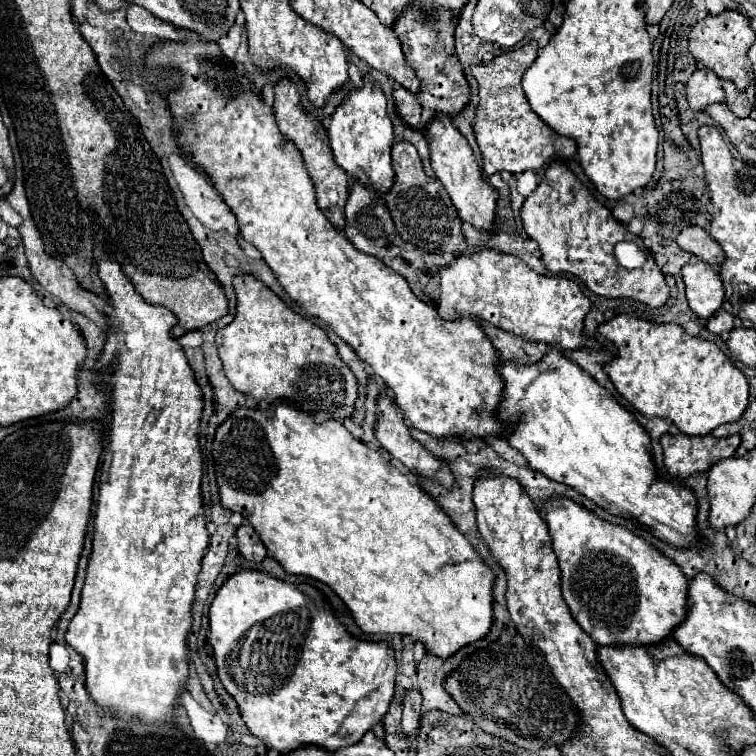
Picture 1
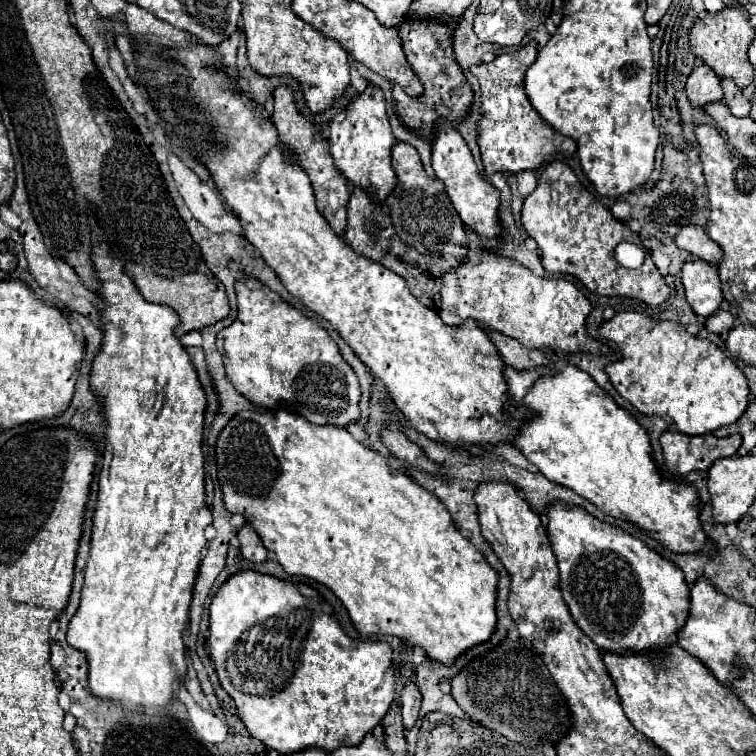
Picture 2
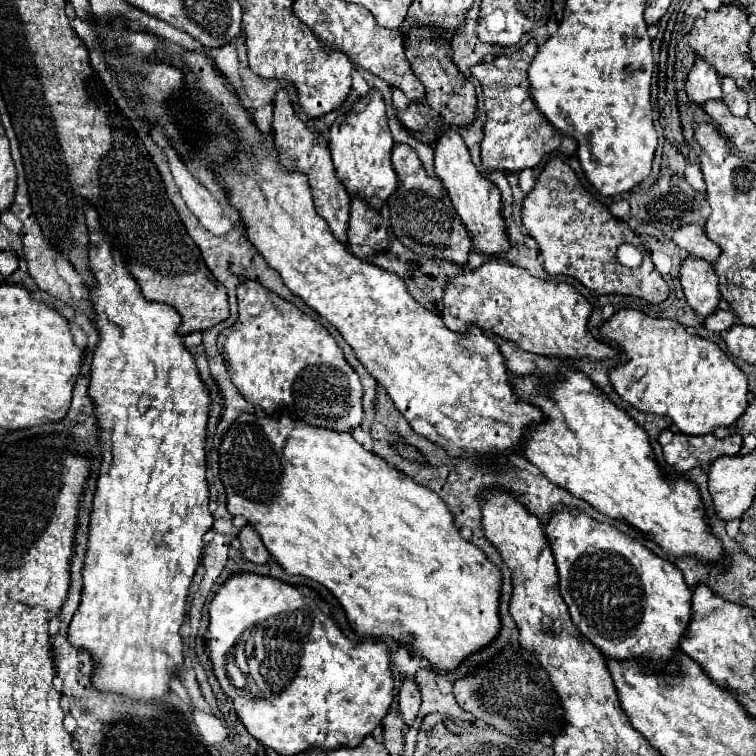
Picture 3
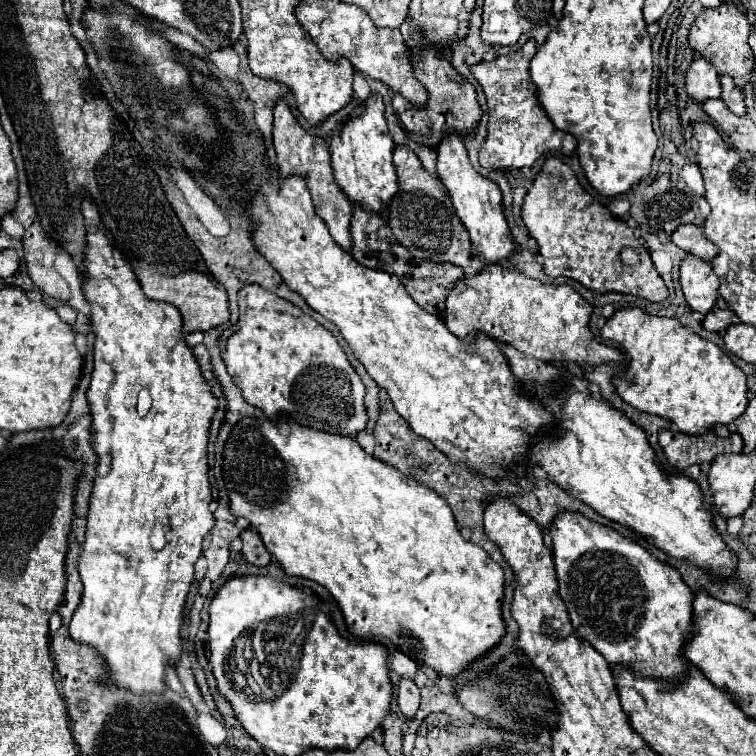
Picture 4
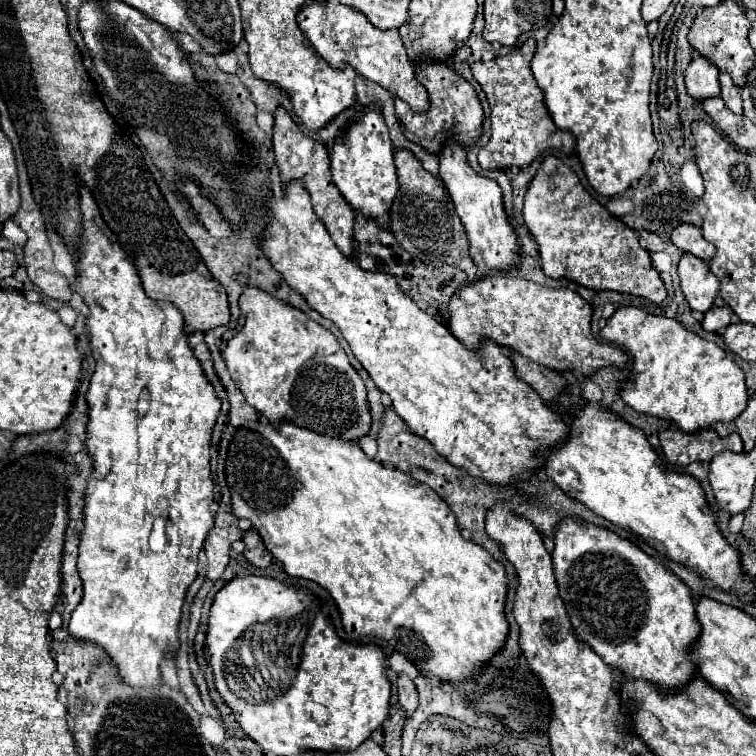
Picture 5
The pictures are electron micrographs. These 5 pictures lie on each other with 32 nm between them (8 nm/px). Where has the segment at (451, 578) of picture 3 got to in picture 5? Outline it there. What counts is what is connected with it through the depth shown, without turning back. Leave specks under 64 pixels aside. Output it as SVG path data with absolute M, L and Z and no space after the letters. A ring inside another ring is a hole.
M264 420L248 422L246 426L236 430L226 460L226 480L232 492L232 514L238 518L248 518L252 522L254 530L262 536L266 548L274 554L278 562L282 562L288 576L312 580L330 592L330 596L338 606L342 626L352 640L362 636L376 636L386 640L396 652L408 658L408 662L412 662L422 676L432 678L432 682L436 684L444 684L444 682L458 684L462 680L476 680L482 668L494 658L494 654L504 648L508 636L508 622L504 614L508 578L504 566L498 560L494 560L480 544L462 538L452 510L426 484L420 484L418 480L414 480L404 472L398 472L394 468L384 468L376 460L370 460L356 442L344 442L344 440L320 436L312 430L298 428L288 422L282 422L280 426L272 426Z

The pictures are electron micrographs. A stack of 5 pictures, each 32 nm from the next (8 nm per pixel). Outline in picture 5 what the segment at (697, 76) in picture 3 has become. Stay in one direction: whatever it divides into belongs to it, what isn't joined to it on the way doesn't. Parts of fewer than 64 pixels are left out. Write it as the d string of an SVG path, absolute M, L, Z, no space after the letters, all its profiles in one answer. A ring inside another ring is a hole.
M694 56L694 60L684 70L684 82L686 82L688 94L696 100L718 96L720 94L718 74L720 70L716 68L716 64L712 64L712 60L704 56Z

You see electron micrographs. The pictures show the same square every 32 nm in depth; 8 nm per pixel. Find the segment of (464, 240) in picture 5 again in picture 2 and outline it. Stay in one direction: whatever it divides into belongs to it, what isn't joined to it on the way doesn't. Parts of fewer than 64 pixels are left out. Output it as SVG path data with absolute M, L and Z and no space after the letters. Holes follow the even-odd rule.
M398 142L392 148L392 166L396 170L398 184L392 196L386 198L386 204L390 208L392 226L400 240L424 256L454 256L458 262L464 262L468 254L468 236L458 212L446 194L444 184L424 172L420 156L410 144Z

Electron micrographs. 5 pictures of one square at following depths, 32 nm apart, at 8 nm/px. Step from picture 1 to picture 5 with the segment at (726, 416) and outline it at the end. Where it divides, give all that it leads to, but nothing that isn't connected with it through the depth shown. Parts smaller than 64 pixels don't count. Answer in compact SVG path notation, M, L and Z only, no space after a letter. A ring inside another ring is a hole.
M634 306L618 308L600 330L604 340L616 340L634 360L634 382L622 386L622 400L640 414L670 418L684 432L696 432L716 422L730 422L744 412L748 392L744 372L718 344L686 330L666 316L652 316Z

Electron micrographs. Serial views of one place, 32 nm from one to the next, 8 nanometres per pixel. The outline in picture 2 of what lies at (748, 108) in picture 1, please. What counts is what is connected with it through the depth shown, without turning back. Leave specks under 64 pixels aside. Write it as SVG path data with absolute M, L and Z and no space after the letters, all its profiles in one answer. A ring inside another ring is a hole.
M724 78L722 80L722 90L724 90L724 104L730 108L730 112L738 118L748 116L750 112L750 100L744 96L744 92L740 88L736 88L734 80Z

